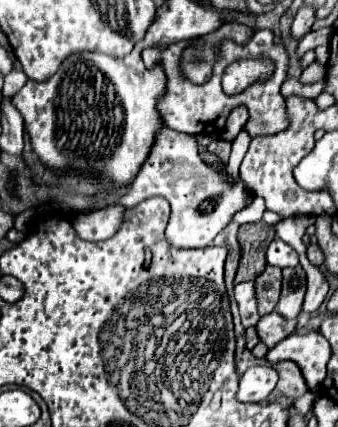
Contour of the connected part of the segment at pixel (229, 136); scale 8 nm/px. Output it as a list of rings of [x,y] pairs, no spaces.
[[[237,106],[229,118],[227,118],[227,124],[225,124],[225,130],[223,130],[223,138],[225,140],[235,140],[235,136],[239,134],[239,130],[245,126],[245,122],[249,120],[249,112],[245,106]]]

